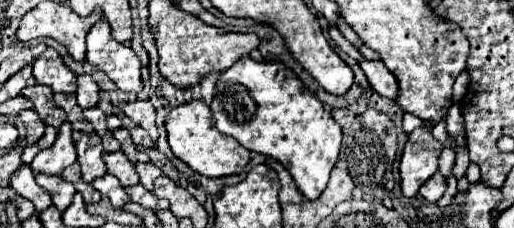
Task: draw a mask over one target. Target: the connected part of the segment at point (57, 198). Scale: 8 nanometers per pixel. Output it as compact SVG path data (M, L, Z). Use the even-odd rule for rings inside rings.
M36 173L36 183L40 187L44 187L50 195L52 195L52 203L58 211L66 211L66 207L70 205L70 199L74 197L76 189L72 183L64 181L60 175L44 175L44 173Z

